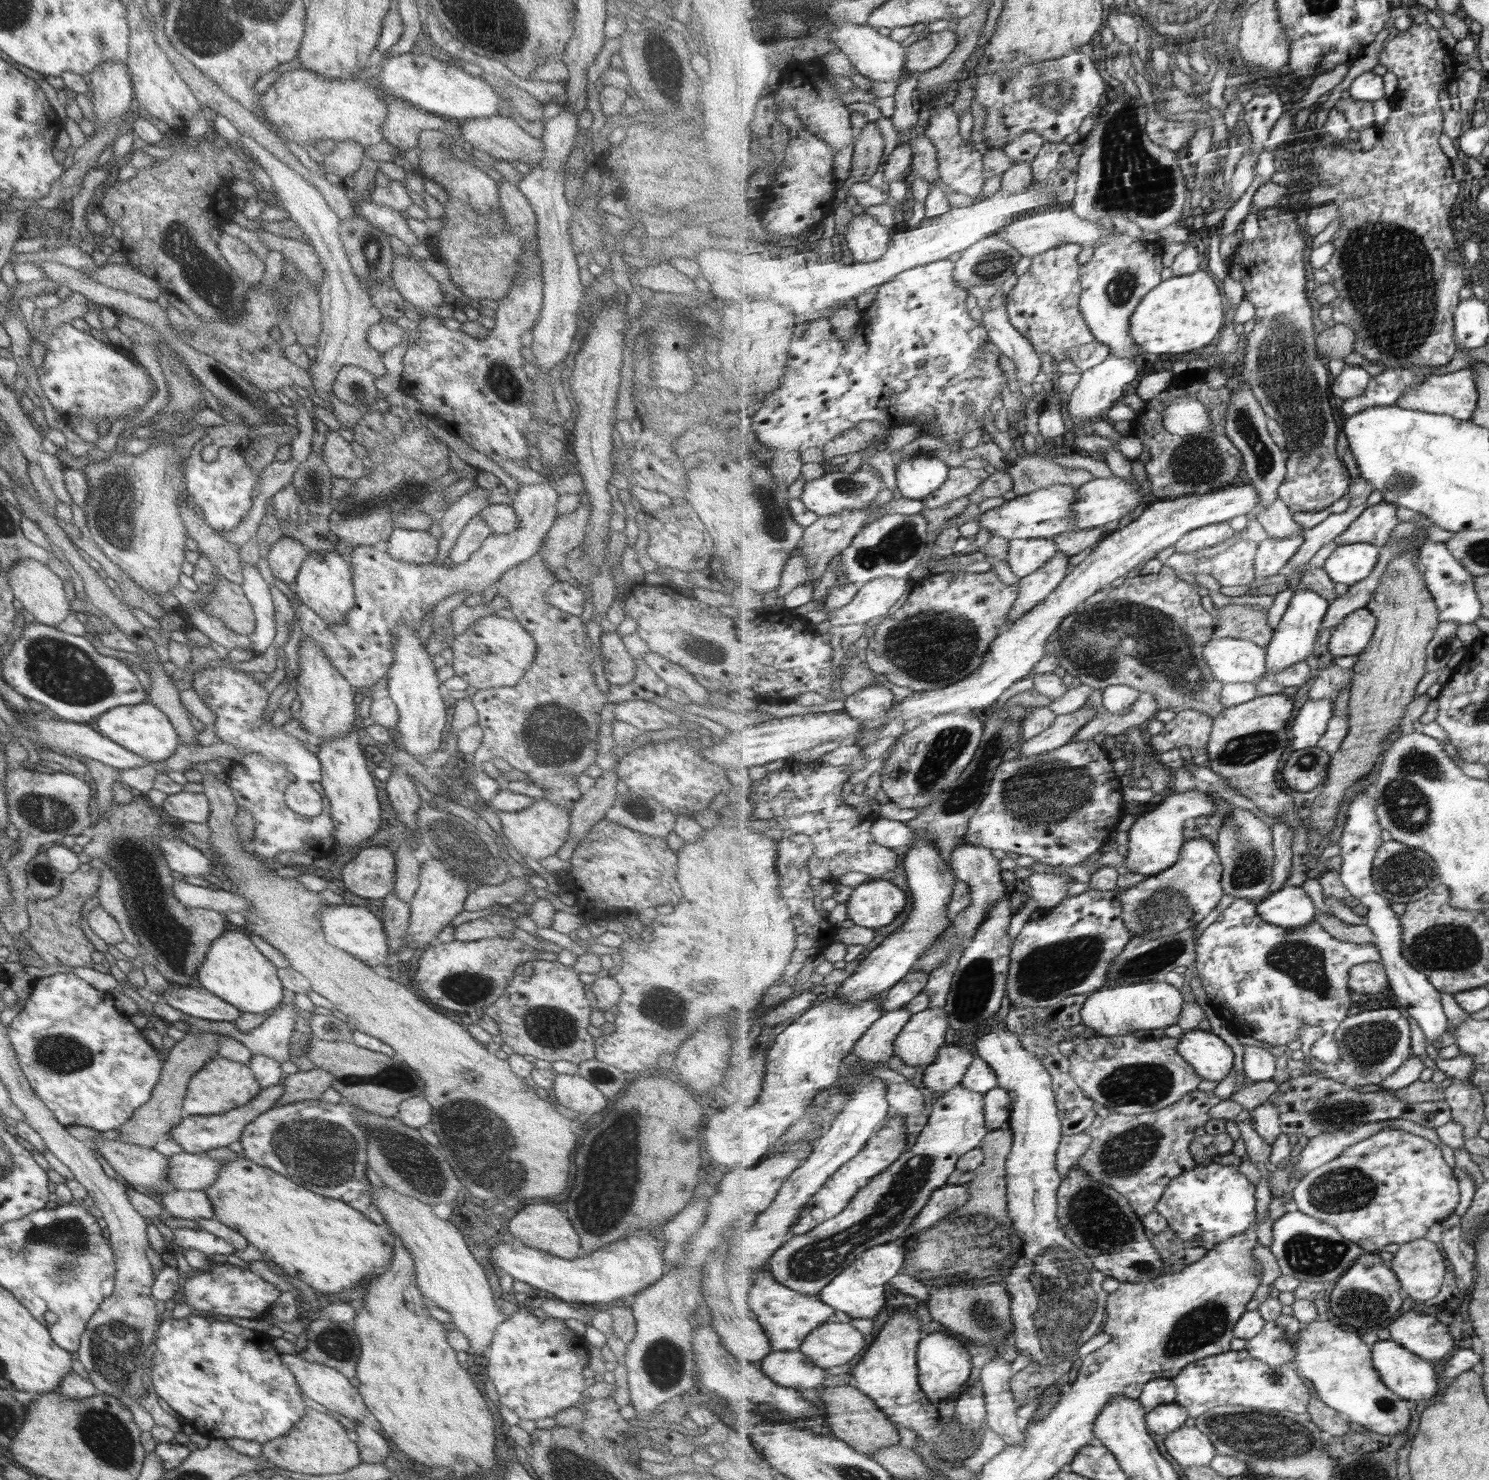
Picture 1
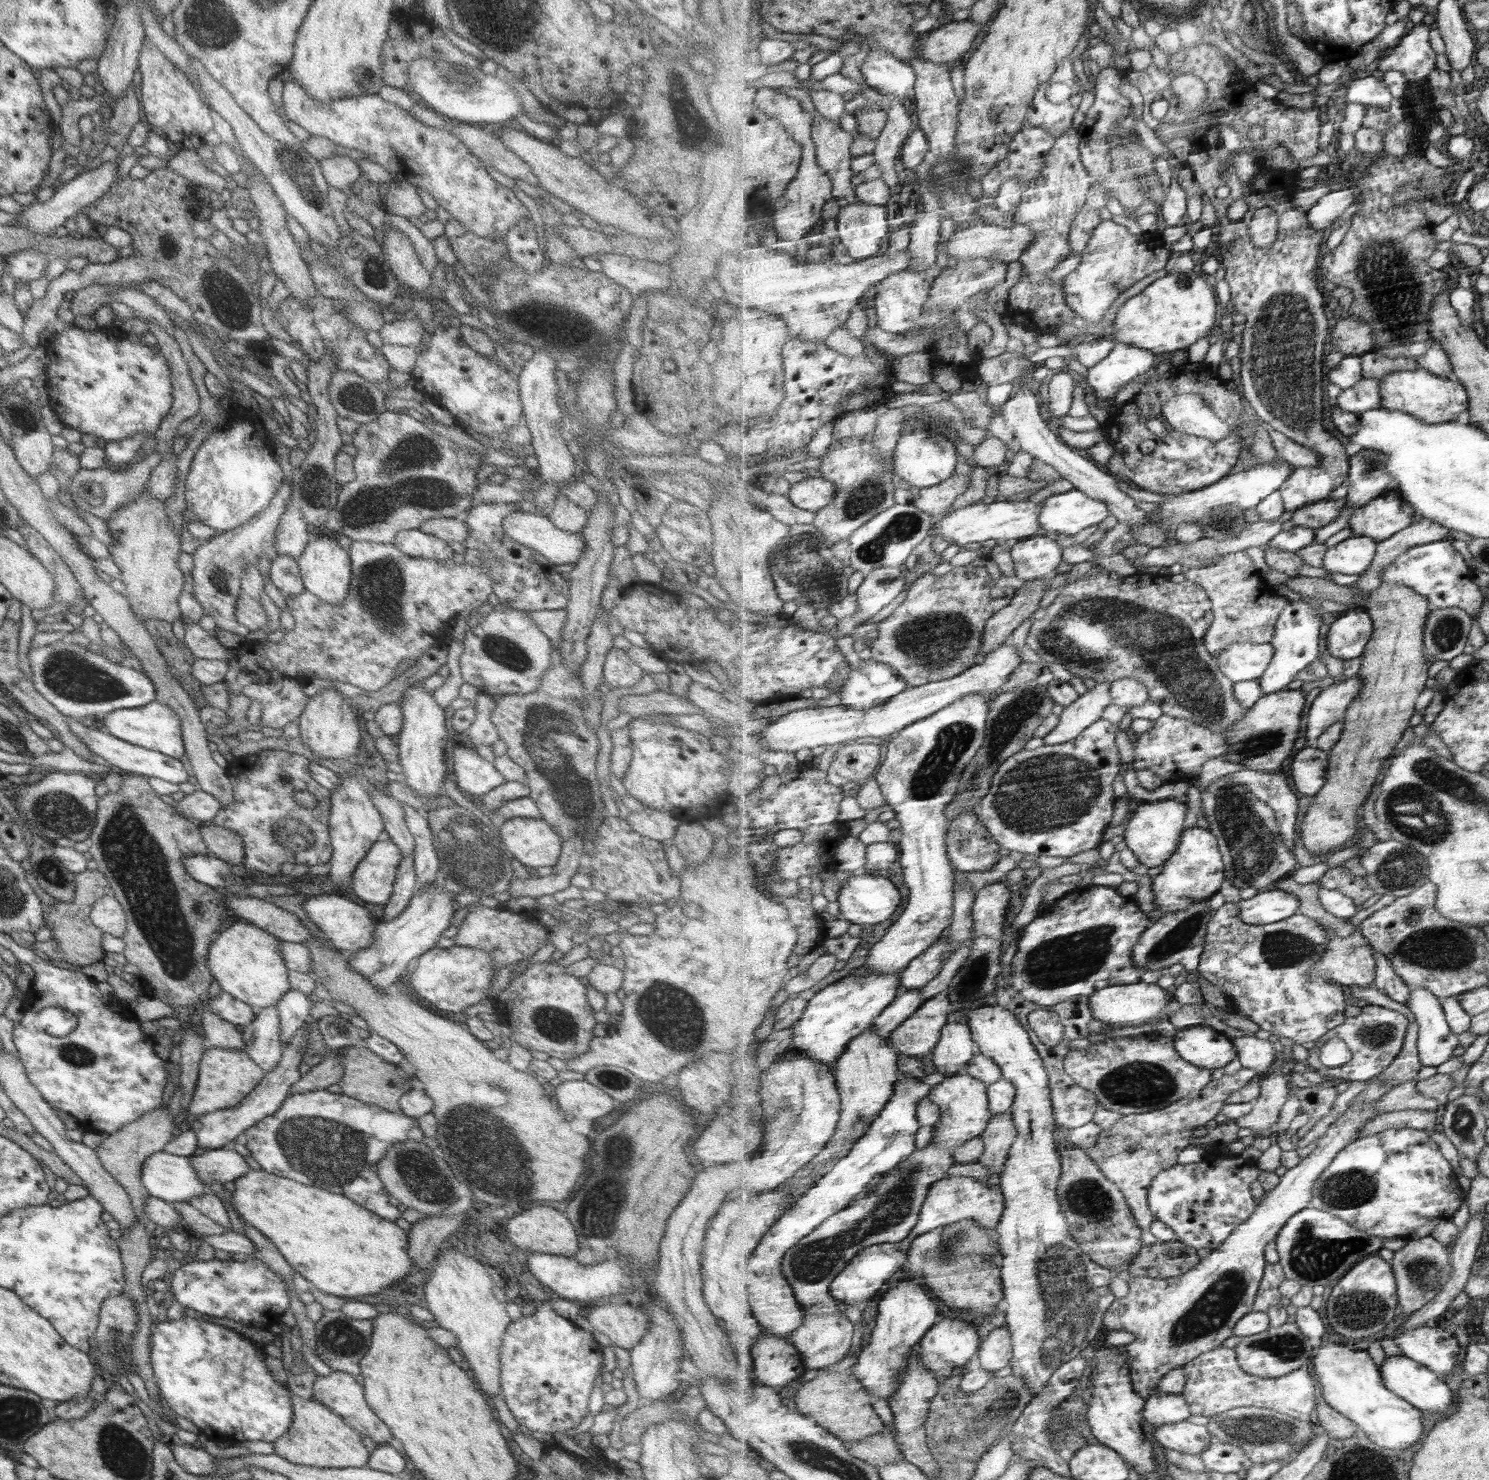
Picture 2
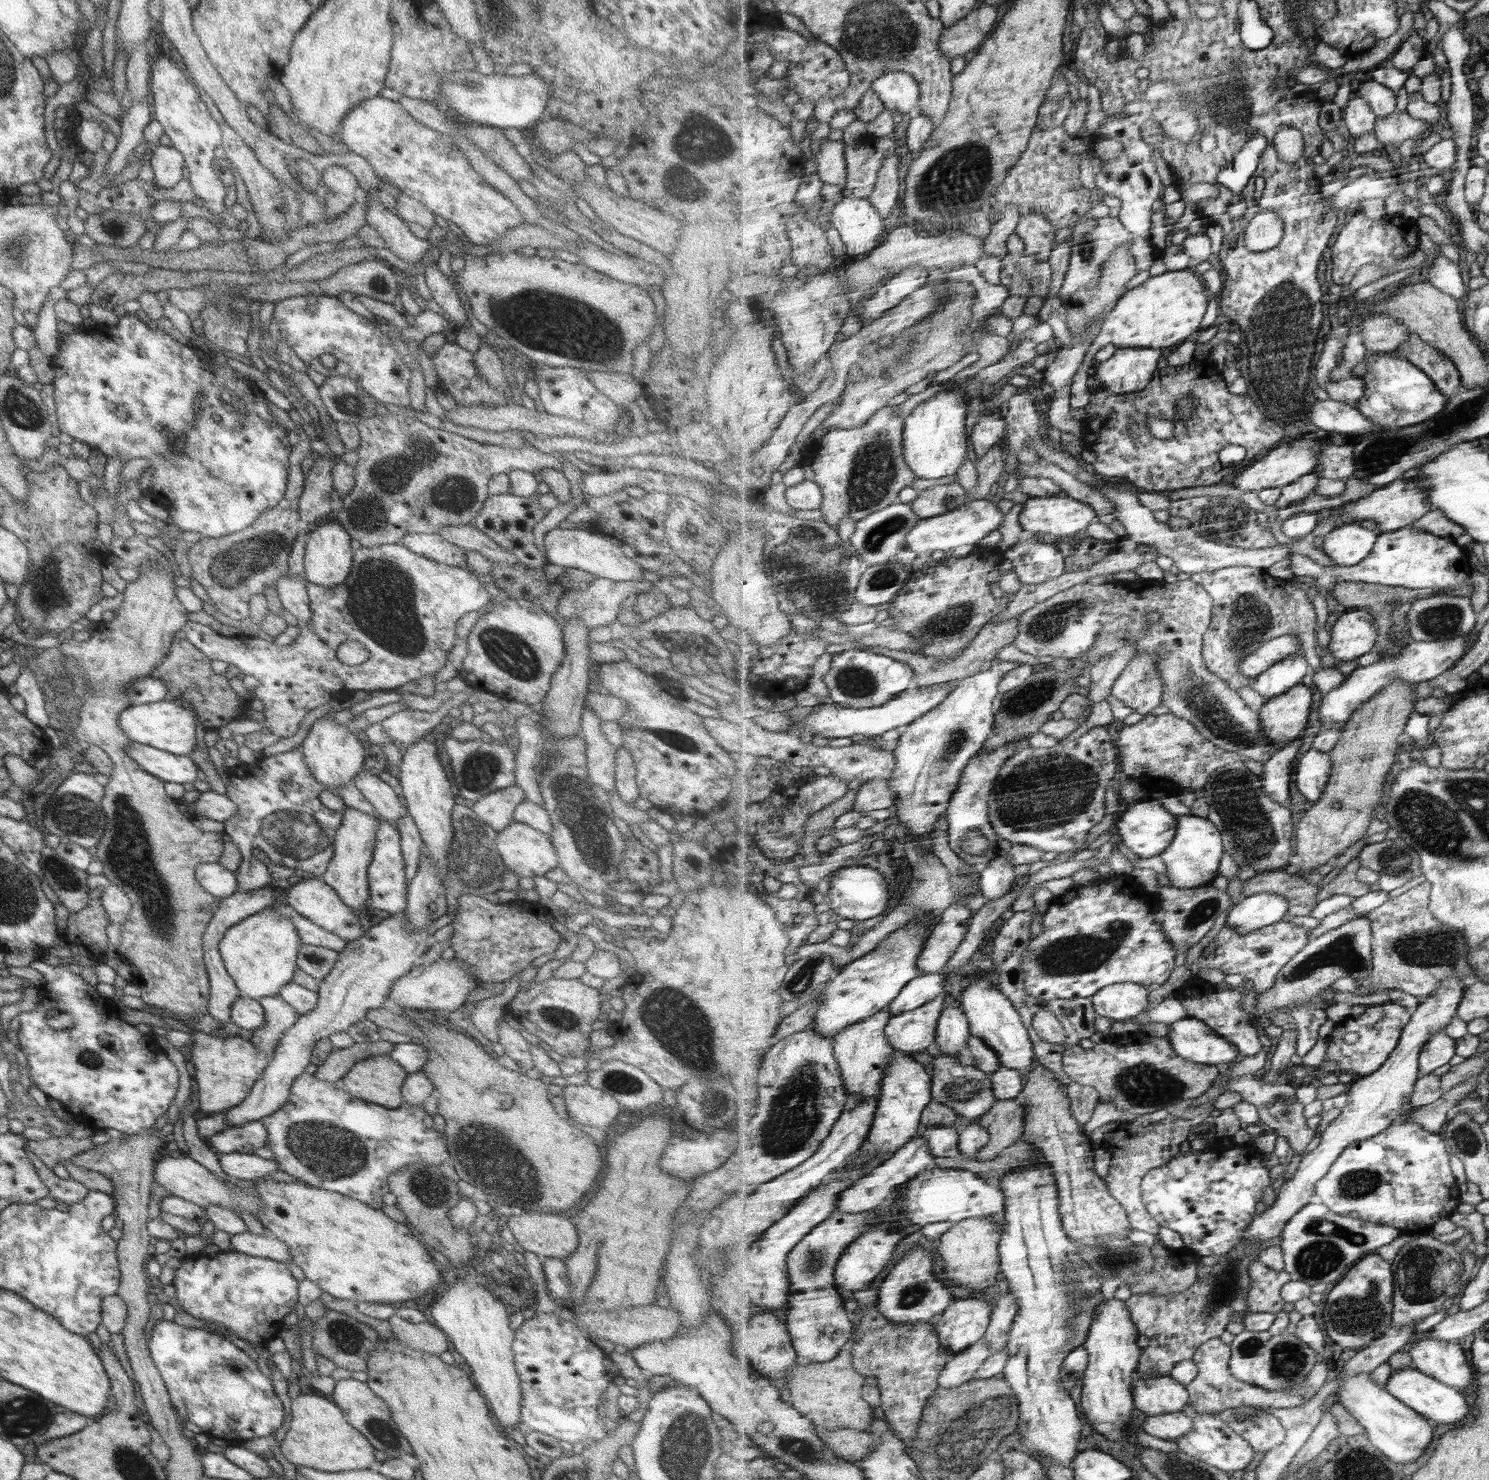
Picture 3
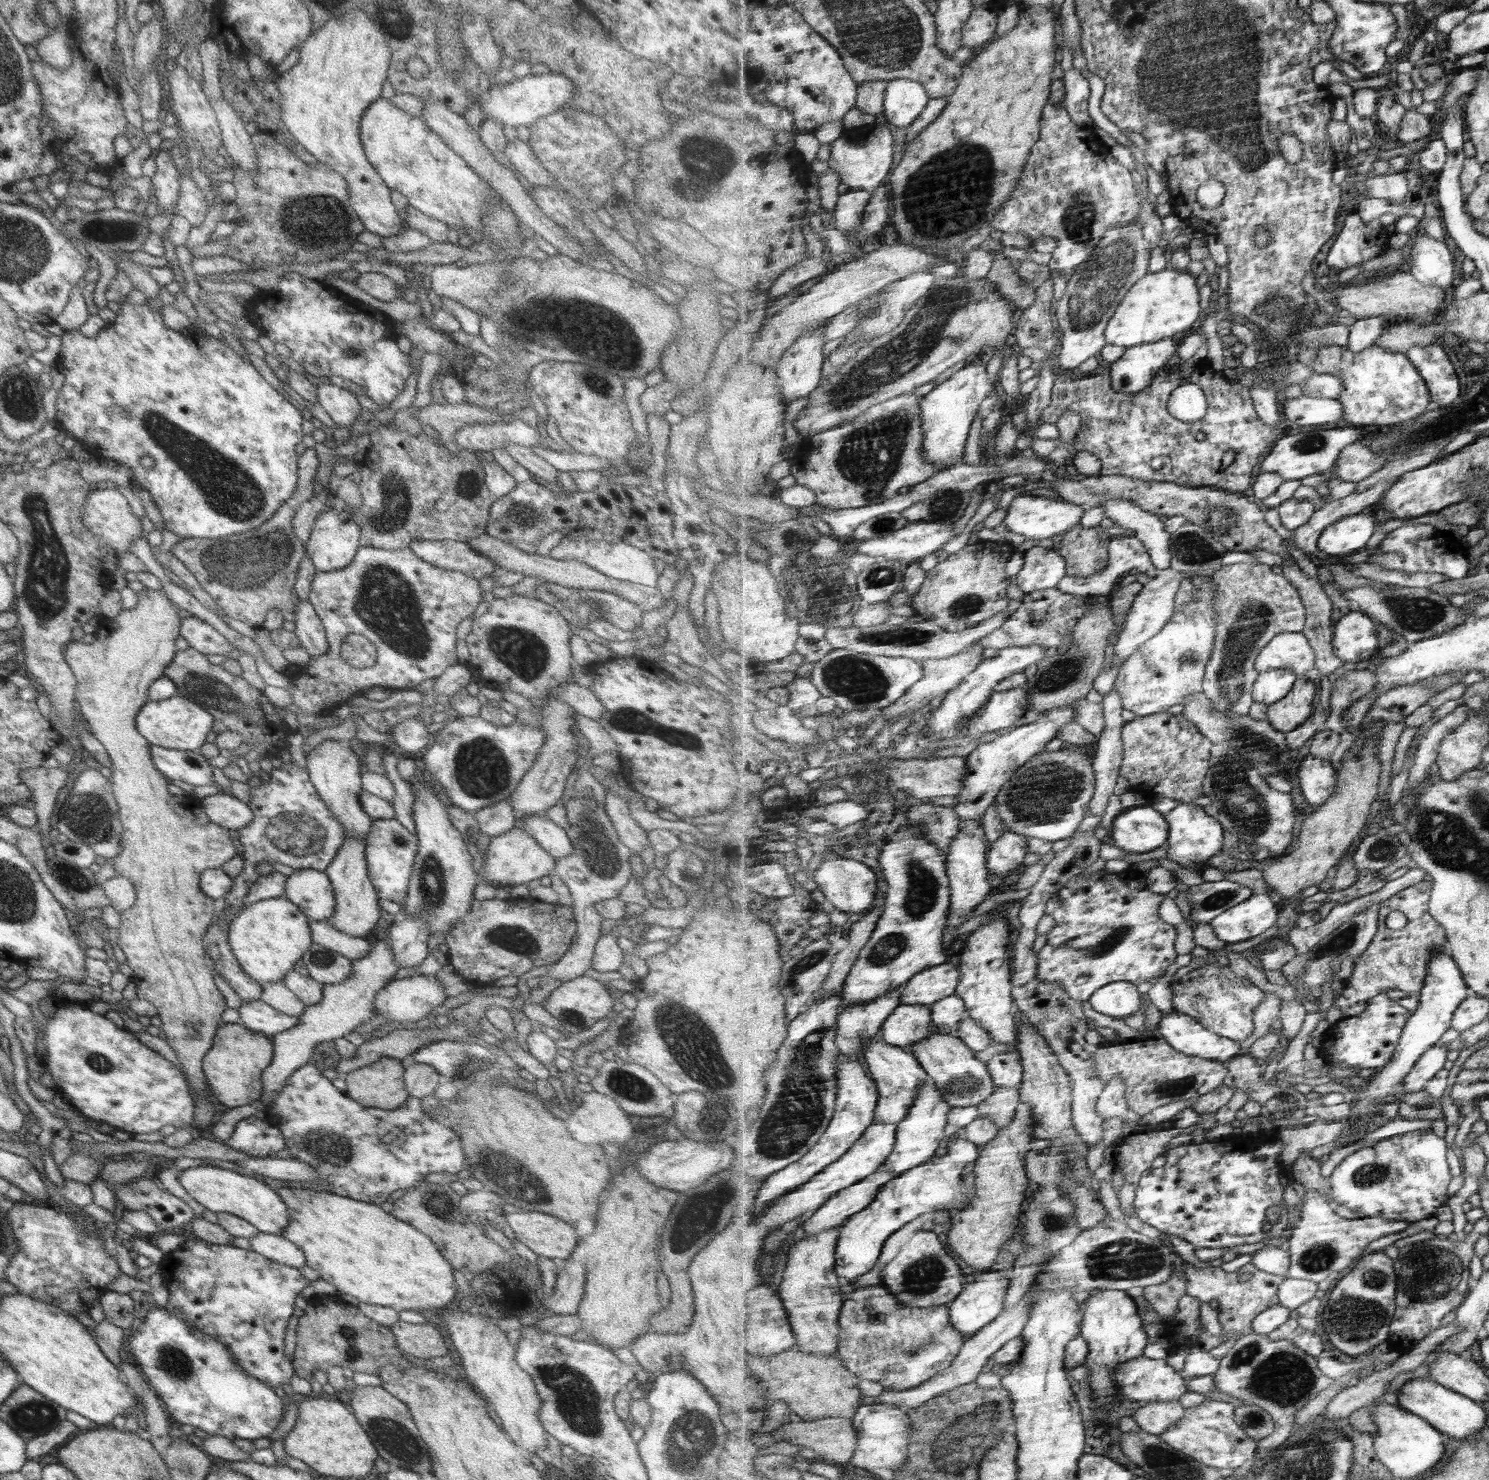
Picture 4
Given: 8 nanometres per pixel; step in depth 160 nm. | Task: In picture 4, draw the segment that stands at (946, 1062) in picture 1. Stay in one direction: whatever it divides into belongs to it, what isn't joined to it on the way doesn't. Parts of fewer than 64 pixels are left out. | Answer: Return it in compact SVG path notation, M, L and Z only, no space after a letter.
M957 994L930 1005L933 1022L944 1033L958 1037L960 1022L968 1016L966 1002Z

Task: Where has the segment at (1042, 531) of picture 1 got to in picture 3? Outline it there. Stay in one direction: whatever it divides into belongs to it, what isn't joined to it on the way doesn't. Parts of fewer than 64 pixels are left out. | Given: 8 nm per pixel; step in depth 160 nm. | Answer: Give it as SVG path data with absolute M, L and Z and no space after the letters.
M975 499L965 506L949 511L947 514L921 519L914 526L914 529L907 533L904 548L916 553L926 553L931 552L931 550L951 552L960 544L977 546L977 542L992 530L997 530L1001 526L1001 522L1003 522L1003 512L995 504L985 499Z

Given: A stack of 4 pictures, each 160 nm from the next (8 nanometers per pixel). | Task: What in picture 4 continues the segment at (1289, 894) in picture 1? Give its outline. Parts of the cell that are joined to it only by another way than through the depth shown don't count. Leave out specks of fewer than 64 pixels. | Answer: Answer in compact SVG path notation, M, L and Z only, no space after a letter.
M1269 892L1254 893L1249 900L1223 912L1210 923L1217 936L1226 943L1249 940L1276 925L1277 915L1283 908L1277 900Z

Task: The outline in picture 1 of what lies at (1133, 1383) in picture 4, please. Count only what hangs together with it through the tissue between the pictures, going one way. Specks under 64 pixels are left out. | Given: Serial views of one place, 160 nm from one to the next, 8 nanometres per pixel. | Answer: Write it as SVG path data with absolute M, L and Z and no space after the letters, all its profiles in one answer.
M1181 1403L1162 1404L1146 1414L1147 1426L1154 1433L1167 1436L1189 1420L1190 1412Z

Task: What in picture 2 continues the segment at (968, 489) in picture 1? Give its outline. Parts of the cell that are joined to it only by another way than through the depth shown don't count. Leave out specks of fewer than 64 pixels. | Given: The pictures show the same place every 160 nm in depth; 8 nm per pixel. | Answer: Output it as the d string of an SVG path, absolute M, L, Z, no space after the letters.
M953 475L949 480L931 488L920 488L914 491L913 501L917 508L924 510L936 519L950 512L953 503L971 484L971 475Z

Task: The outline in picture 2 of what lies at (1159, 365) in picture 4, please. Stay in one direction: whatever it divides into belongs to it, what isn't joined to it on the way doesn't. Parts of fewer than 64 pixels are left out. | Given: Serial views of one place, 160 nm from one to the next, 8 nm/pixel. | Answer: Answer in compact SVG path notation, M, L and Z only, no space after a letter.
M1116 343L1111 354L1088 369L1085 377L1088 387L1097 397L1098 404L1112 402L1126 384L1145 376L1153 366L1157 353L1136 346Z

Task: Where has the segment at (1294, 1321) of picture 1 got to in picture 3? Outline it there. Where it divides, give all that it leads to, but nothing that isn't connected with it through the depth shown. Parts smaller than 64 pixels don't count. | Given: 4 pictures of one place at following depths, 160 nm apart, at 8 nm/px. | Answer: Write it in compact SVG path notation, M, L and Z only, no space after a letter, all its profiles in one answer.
M1247 1329L1235 1336L1230 1344L1232 1357L1230 1371L1237 1379L1269 1391L1287 1391L1299 1387L1317 1364L1317 1351L1305 1344L1295 1333L1285 1331L1277 1336L1269 1331L1253 1332Z

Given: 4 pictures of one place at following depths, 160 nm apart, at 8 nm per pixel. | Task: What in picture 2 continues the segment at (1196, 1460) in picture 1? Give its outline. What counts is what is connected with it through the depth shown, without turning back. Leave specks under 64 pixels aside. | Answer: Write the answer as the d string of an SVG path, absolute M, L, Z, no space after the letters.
M1183 1421L1177 1424L1166 1424L1156 1427L1154 1438L1169 1451L1183 1454L1199 1455L1210 1447L1214 1436L1207 1425L1197 1425Z

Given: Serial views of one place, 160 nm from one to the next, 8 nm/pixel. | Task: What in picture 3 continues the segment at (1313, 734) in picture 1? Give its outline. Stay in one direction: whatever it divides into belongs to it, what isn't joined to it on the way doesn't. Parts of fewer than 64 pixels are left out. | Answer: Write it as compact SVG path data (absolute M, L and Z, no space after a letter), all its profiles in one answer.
M1471 634L1457 636L1453 640L1435 640L1435 642L1419 642L1412 640L1407 648L1403 648L1395 658L1377 661L1370 666L1357 667L1349 676L1347 681L1333 692L1323 696L1319 706L1319 717L1317 721L1339 723L1347 722L1361 706L1369 703L1377 693L1389 687L1393 681L1407 681L1407 683L1423 683L1435 680L1450 671L1471 650L1467 648Z

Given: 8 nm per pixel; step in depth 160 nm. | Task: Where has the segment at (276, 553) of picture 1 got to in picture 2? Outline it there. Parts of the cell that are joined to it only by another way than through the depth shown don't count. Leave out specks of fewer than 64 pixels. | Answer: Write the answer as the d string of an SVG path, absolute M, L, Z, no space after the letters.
M278 554L270 561L268 575L271 584L279 590L281 596L297 596L304 590L296 560Z

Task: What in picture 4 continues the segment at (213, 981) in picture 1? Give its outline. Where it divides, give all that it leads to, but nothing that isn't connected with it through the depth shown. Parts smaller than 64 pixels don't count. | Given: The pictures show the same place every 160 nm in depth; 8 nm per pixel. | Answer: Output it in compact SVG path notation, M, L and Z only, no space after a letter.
M286 898L259 900L245 906L228 924L227 942L242 971L261 986L281 979L312 943L308 920Z

